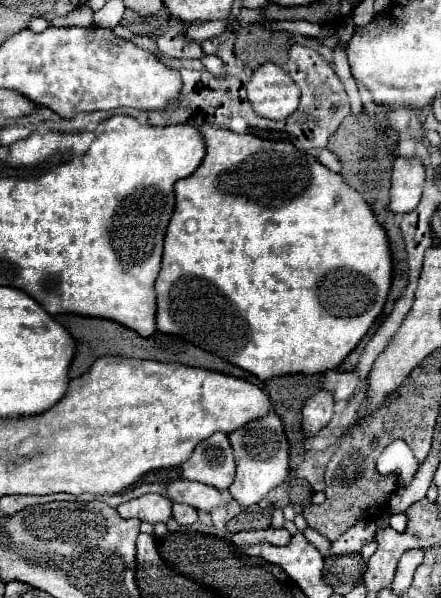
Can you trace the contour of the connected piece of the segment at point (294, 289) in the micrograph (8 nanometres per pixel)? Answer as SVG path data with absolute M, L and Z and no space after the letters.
M209 124L201 126L199 130L205 140L205 158L191 176L181 178L175 184L175 210L165 234L161 272L155 280L157 330L191 340L195 346L211 354L217 354L223 360L255 374L259 380L269 380L273 376L283 376L293 372L315 374L337 368L343 362L343 358L367 334L369 326L383 310L391 284L391 252L385 230L375 220L371 206L361 198L359 192L355 192L351 186L343 182L341 174L331 172L319 160L297 150L293 144L263 140L253 134L235 134L231 130L213 128Z

